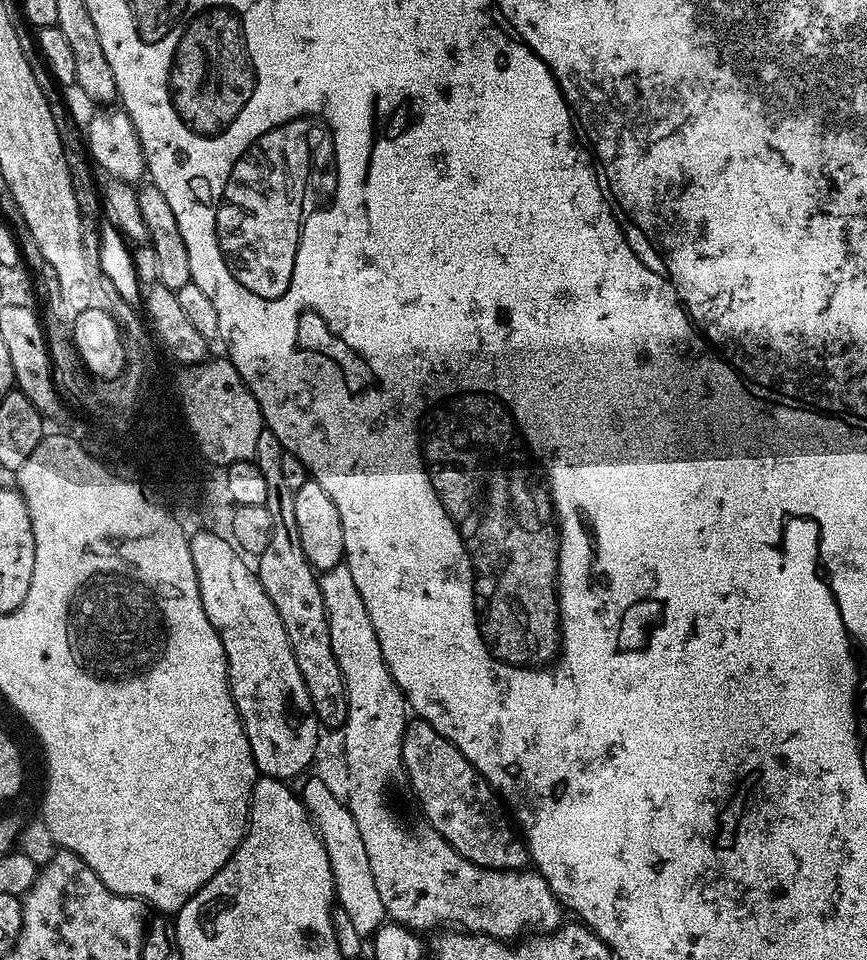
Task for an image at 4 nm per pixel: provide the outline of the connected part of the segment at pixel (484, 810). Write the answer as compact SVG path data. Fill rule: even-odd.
M419 718L409 719L404 725L402 758L407 783L409 785L412 783L412 788L416 791L416 800L420 803L425 818L428 819L425 821L445 842L454 846L454 850L458 850L462 858L499 872L518 872L529 867L528 846L524 843L523 835L518 834L500 797L488 785L482 773L477 772L476 767L445 736L438 734L434 726Z

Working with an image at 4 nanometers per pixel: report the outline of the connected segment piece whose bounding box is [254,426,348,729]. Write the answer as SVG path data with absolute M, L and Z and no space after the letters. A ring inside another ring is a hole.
M265 426L258 434L254 463L258 466L258 470L262 470L262 478L266 478L268 501L263 506L269 512L272 529L266 550L260 553L261 570L258 578L270 602L274 602L274 610L278 610L282 626L286 626L294 662L298 662L302 682L306 682L306 690L310 694L310 702L317 720L325 729L339 729L348 717L346 686L342 670L334 658L334 650L330 646L330 626L322 602L319 579L302 554L302 542L298 538L298 522L294 522L293 493L282 482L284 451L275 434Z

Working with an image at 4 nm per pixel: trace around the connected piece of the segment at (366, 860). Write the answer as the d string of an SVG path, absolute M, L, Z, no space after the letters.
M311 776L307 777L309 780L305 782L304 789L299 789L298 795L304 803L304 809L308 811L312 825L316 827L316 832L320 835L320 840L324 843L326 858L330 862L330 870L332 871L335 903L342 910L346 910L346 915L350 917L354 930L358 930L360 936L371 938L386 923L386 913L382 906L382 897L378 894L378 885L374 883L374 874L370 870L370 857L366 854L366 845L362 843L362 833L358 830L358 822L354 822L354 814L350 814L347 803L341 797L340 800L336 797L335 790L322 777Z

